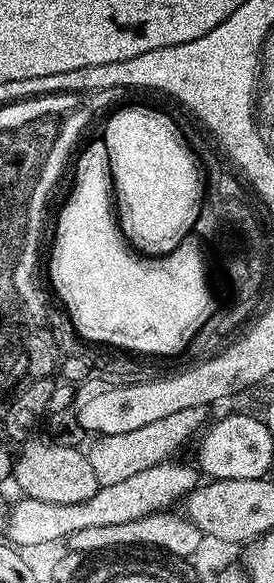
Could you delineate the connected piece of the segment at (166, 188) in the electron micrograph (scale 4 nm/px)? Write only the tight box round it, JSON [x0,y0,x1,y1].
[101,106,205,256]

